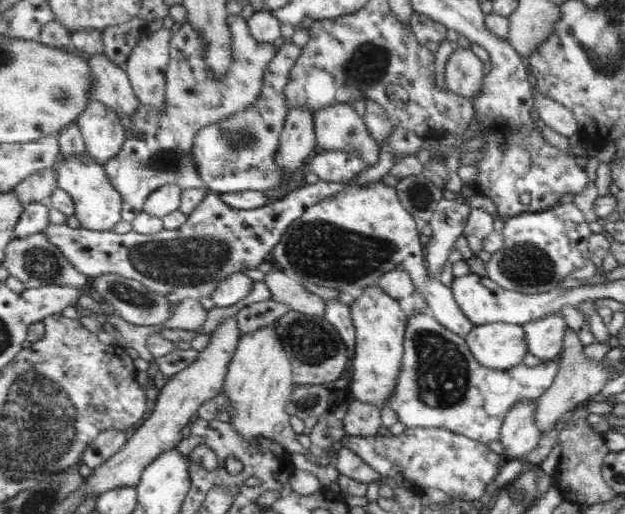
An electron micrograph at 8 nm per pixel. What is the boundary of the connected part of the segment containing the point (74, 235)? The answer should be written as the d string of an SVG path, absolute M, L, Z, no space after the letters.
M396 126L387 142L380 147L380 161L362 172L356 180L352 180L348 184L335 183L318 180L314 185L306 184L301 189L290 192L284 198L280 198L272 203L264 205L258 209L252 210L236 210L228 207L220 194L210 191L206 195L206 199L196 207L196 210L190 215L187 215L187 223L182 225L177 231L164 229L161 233L153 235L145 235L130 231L124 235L112 233L112 231L94 232L90 229L68 227L64 225L50 226L44 230L48 241L52 245L60 248L63 254L74 264L74 267L90 277L90 280L96 276L107 273L117 273L125 278L135 279L143 283L148 289L160 293L164 298L168 298L172 302L172 306L178 308L178 305L184 299L204 300L211 299L212 294L219 288L219 283L235 273L240 273L244 269L256 269L260 263L268 261L268 255L273 252L273 249L283 240L284 233L294 224L294 221L303 216L304 211L311 206L319 203L326 197L340 193L348 187L348 185L370 185L370 183L382 182L386 175L390 174L394 164L402 158L414 156L418 151L424 148L425 138L416 135L416 133L407 129Z

